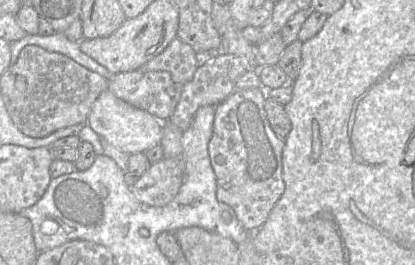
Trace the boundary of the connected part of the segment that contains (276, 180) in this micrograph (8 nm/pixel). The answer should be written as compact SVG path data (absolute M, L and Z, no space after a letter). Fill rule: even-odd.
M262 88L235 90L215 107L213 134L208 143L216 178L218 201L230 206L249 232L258 230L285 191L282 169L284 141L271 129L264 109L267 91Z

